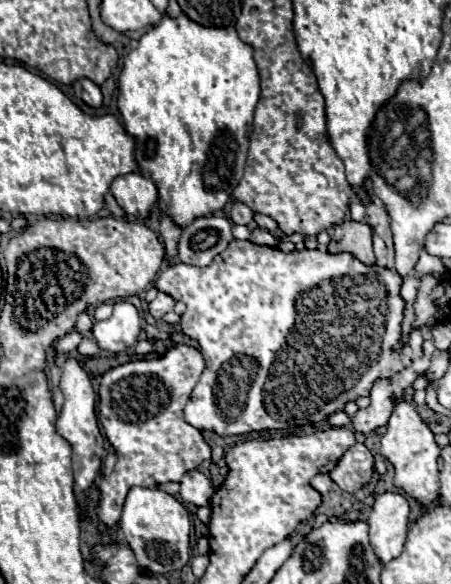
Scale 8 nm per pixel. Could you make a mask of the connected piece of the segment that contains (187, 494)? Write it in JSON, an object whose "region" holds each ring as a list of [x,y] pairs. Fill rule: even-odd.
{"region":[[[192,469],[186,473],[180,481],[180,497],[184,503],[192,505],[210,505],[210,497],[214,495],[214,489],[210,485],[210,479],[202,475],[198,469]]]}

